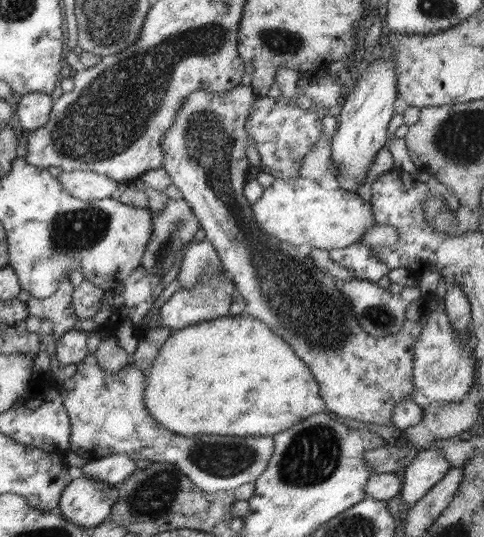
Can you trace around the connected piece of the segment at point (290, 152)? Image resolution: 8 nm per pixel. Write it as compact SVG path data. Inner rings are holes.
M286 65L278 67L275 81L284 98L275 99L269 96L257 98L244 125L250 137L249 143L255 141L257 153L261 156L261 170L273 175L275 179L296 177L303 158L311 152L323 133L323 122L317 114L309 108L302 109L297 106L296 87L300 76L298 71L289 69Z

